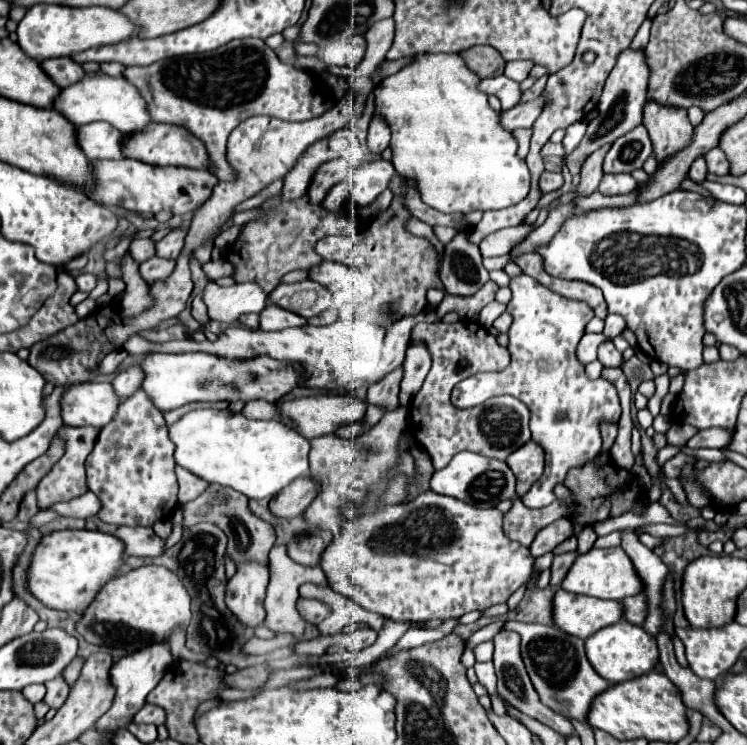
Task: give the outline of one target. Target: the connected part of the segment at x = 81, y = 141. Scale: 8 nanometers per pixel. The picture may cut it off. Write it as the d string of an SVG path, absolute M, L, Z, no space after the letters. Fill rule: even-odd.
M88 123L78 127L78 145L90 159L122 159L124 153L124 139L122 131L110 127L110 123Z

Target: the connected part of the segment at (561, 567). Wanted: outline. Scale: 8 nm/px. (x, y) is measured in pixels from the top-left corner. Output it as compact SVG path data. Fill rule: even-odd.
M568 551L568 553L560 553L554 557L554 563L552 563L552 579L550 579L550 585L560 585L562 579L566 577L568 569L572 567L572 563L576 561L578 557L578 551Z

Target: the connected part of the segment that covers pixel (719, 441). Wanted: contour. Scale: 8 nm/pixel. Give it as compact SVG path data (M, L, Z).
M702 429L698 431L686 445L690 449L698 449L698 447L726 447L730 443L730 431L726 429Z

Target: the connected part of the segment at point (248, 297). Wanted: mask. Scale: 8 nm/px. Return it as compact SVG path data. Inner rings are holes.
M214 281L206 285L204 303L208 315L214 321L234 323L244 313L258 313L266 307L266 291L256 283L236 283L232 287L220 287Z

